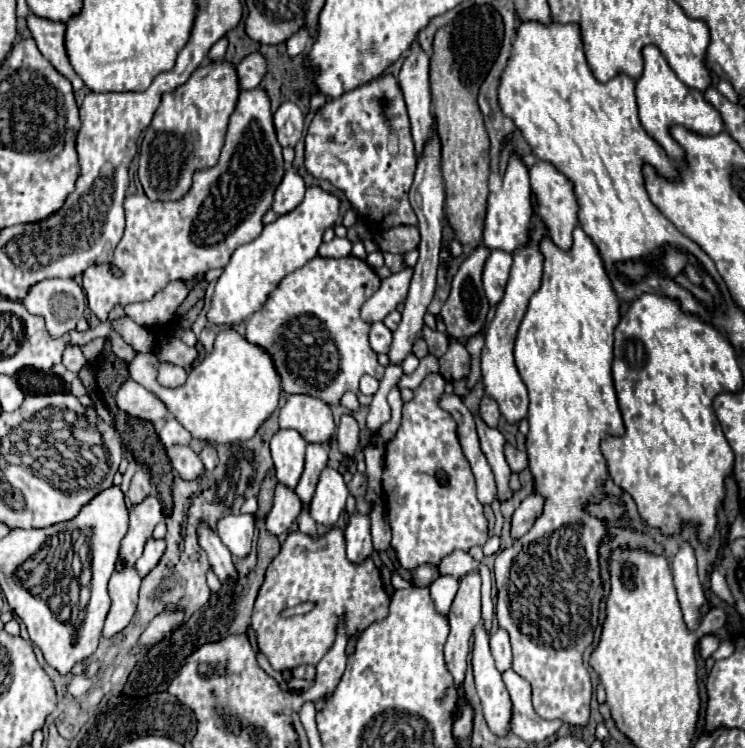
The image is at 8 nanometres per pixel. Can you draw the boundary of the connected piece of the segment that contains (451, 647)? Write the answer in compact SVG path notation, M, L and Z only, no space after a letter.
M468 572L464 578L460 578L460 588L456 600L452 602L448 620L450 620L450 636L444 646L444 658L458 688L464 682L464 674L466 674L472 628L482 620L478 572Z

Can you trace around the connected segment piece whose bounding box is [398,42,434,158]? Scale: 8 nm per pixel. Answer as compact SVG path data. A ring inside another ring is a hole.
M414 42L404 66L398 74L398 84L408 108L412 124L412 140L416 156L424 152L424 140L432 138L434 114L430 108L430 84L428 84L428 56Z

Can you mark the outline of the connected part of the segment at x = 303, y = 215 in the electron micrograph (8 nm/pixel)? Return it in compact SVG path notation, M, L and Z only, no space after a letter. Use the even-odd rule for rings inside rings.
M308 186L304 200L292 212L266 224L256 240L236 248L228 266L216 282L208 320L226 328L248 320L250 314L254 314L262 306L266 296L278 286L278 282L288 272L302 268L308 260L312 260L318 254L322 236L328 228L334 226L334 222L338 220L338 212L340 200L334 194L324 192L320 186Z

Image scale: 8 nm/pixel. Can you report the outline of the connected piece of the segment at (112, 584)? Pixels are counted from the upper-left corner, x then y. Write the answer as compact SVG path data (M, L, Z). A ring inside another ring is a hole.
M124 566L122 570L114 570L108 582L108 592L112 598L112 606L104 624L104 636L110 638L116 632L124 630L136 612L140 590L140 576L134 566Z

